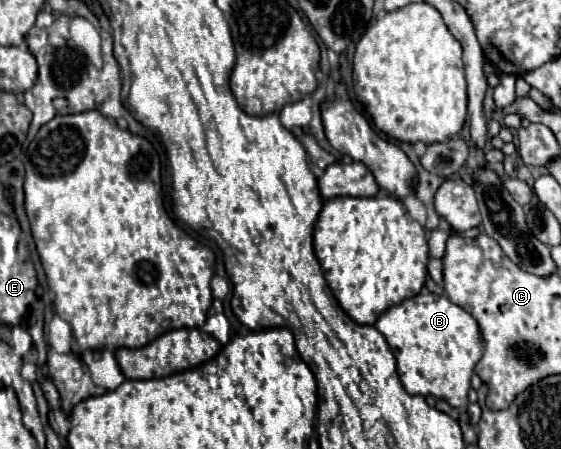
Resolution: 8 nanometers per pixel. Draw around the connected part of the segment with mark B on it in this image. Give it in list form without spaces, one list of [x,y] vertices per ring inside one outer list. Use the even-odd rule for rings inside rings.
[[[417,294],[393,306],[375,322],[397,356],[397,372],[411,396],[435,396],[453,408],[469,404],[467,392],[477,360],[483,356],[485,338],[473,316],[457,308],[447,296]]]

